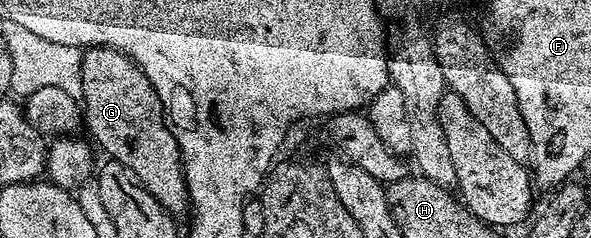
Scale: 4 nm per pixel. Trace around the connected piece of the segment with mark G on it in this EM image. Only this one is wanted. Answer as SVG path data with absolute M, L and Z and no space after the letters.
M87 48L82 53L82 62L83 90L80 100L84 105L84 128L85 131L90 131L89 139L99 149L102 147L109 159L118 160L128 168L167 212L179 214L185 208L187 211L192 203L190 191L186 188L186 175L182 169L182 152L178 149L178 143L162 111L162 103L152 82L148 82L148 78L134 60L129 60L123 52L115 48Z

